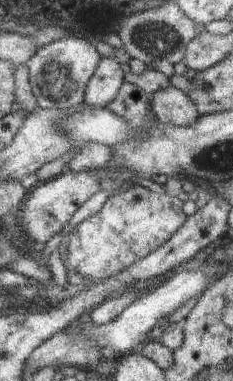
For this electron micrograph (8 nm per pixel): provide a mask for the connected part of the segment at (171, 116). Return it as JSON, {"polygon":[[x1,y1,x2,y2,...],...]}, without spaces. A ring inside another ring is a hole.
{"polygon":[[171,85,147,98,154,119,167,126,191,126,200,117,195,104]]}

